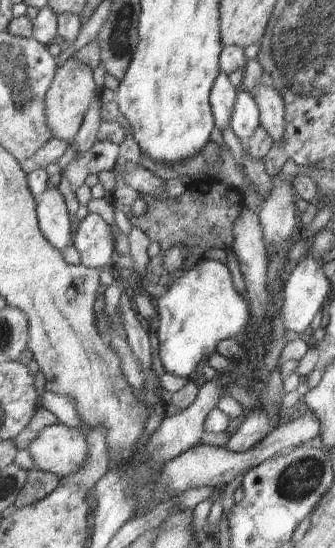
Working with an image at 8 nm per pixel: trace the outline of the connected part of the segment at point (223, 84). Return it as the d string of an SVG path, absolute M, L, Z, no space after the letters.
M219 72L219 76L215 78L213 82L213 88L211 88L209 106L211 106L211 112L215 119L215 124L219 130L223 128L229 128L229 122L231 122L231 114L233 114L233 106L235 106L235 98L237 98L237 89L227 74Z

